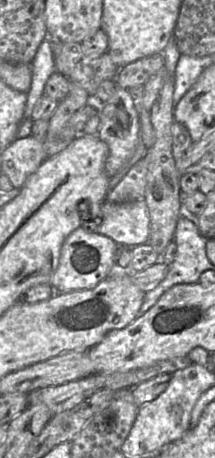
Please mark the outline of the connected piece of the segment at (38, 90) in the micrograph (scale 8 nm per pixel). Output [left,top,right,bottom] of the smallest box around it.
[23,36,55,120]

